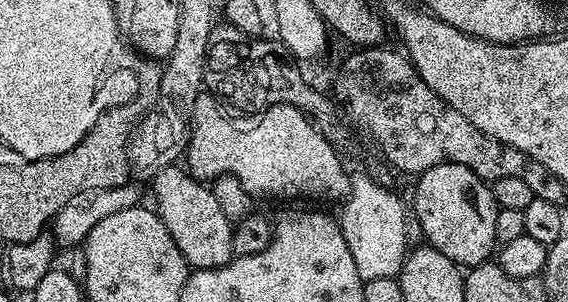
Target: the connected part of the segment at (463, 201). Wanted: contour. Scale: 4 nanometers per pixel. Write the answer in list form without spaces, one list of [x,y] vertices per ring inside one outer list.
[[[435,164],[430,170],[419,173],[417,180],[420,181],[416,184],[411,207],[415,223],[417,220],[424,231],[423,239],[459,266],[485,263],[497,247],[494,234],[497,207],[491,187],[474,174],[474,170],[461,164]]]

